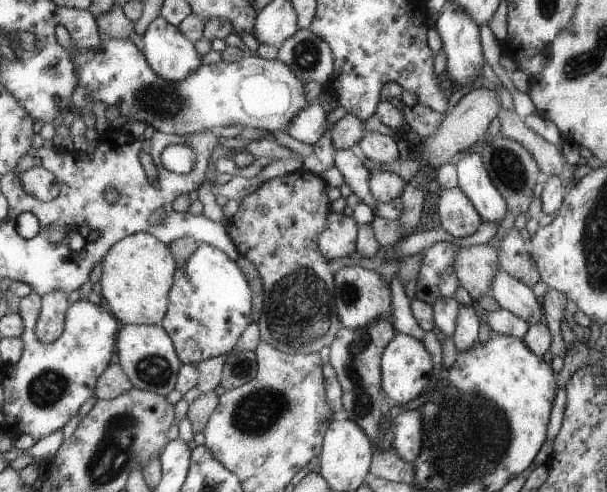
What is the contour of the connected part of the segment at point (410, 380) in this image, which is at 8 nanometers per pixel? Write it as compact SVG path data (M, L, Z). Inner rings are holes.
M395 333L382 351L382 357L380 357L380 385L387 397L396 401L398 405L404 405L408 401L414 400L414 397L427 387L428 377L432 379L432 375L430 375L431 356L424 351L420 342L412 339L409 335Z

